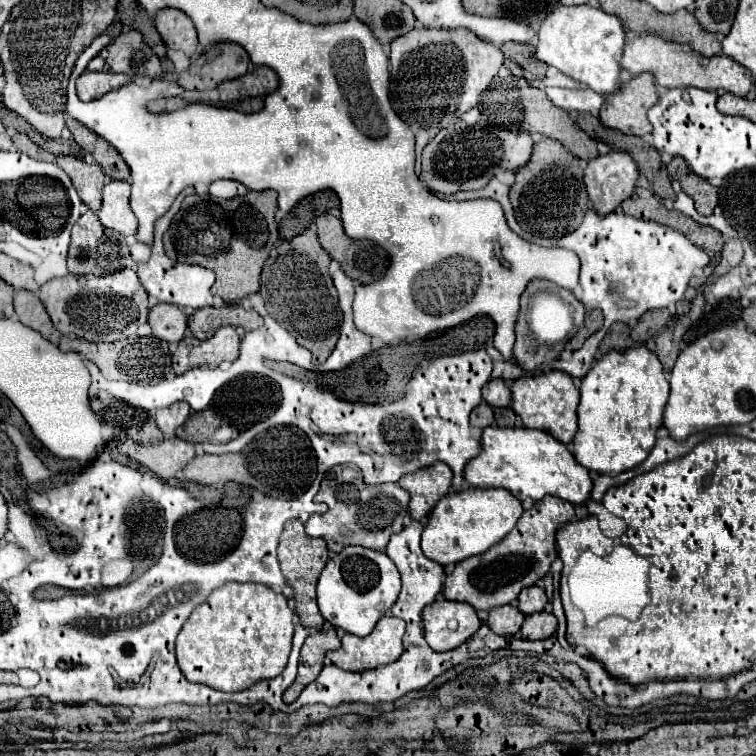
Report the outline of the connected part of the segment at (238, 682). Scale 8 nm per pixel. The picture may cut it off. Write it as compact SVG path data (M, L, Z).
M225 583L217 587L203 601L203 605L197 605L185 621L175 641L177 663L183 675L193 683L201 683L219 691L241 691L259 679L271 679L283 671L291 651L291 637L293 611L289 609L283 593L275 593L271 587L261 583Z

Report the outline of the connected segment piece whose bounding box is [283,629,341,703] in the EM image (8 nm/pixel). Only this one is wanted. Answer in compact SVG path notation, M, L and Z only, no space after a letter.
M327 629L327 631L317 631L313 635L309 635L311 639L303 643L303 649L301 649L301 659L299 659L299 673L297 673L297 679L291 683L291 687L283 693L283 701L285 703L293 703L299 693L303 691L305 685L309 685L321 671L323 667L323 659L325 659L325 653L329 649L337 649L341 645L335 629Z

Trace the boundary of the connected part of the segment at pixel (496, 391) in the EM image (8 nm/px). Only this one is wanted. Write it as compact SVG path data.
M491 379L483 387L483 401L491 407L507 407L511 403L511 391L503 379Z

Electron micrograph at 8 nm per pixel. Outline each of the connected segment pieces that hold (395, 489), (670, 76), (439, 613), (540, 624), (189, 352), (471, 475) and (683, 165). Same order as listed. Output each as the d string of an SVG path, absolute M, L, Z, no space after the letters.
M337 465L327 471L325 479L321 481L321 489L315 495L315 501L323 501L329 505L327 513L311 515L305 523L305 533L309 537L321 537L329 543L329 539L337 537L337 527L347 525L355 531L355 545L363 545L375 551L383 551L389 537L403 529L403 517L407 515L409 493L399 487L397 483L385 485L367 485L359 467L355 465Z
M639 35L637 39L629 41L625 45L623 57L621 57L621 67L631 71L633 75L639 73L653 73L657 85L661 87L699 87L699 89L725 89L733 95L747 95L747 91L753 89L753 79L751 73L735 63L727 55L715 55L715 57L703 57L697 51L693 51L687 45L665 41L659 35Z
M437 599L423 609L425 641L435 651L459 647L479 627L481 619L469 603Z
M539 611L535 615L527 615L525 617L525 623L521 627L521 637L523 639L547 639L555 633L557 629L557 619L553 613L547 613L547 611Z
M219 327L211 339L183 339L173 353L173 371L185 373L201 365L219 365L239 357L239 335L235 327Z
M485 427L481 435L481 453L467 463L465 479L473 487L505 487L517 499L531 497L539 501L545 495L555 495L573 505L585 503L593 487L589 471L575 461L563 443L545 431L527 427Z
M673 157L671 163L667 165L667 171L673 179L681 183L681 189L695 201L695 209L703 215L711 215L715 205L717 205L717 187L713 187L709 181L703 177L695 175L685 159Z

